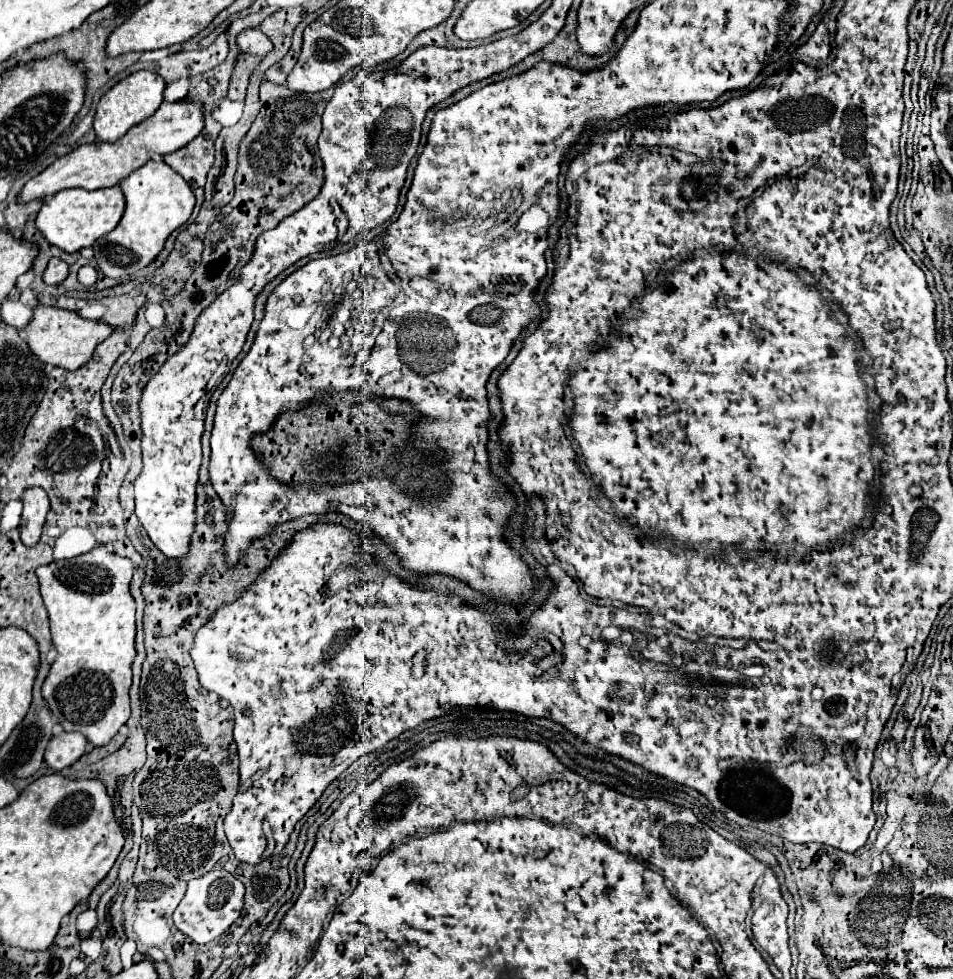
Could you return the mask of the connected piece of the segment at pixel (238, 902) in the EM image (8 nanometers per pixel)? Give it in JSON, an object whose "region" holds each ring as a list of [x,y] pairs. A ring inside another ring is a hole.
{"region":[[[223,869],[205,873],[203,877],[191,879],[187,883],[185,897],[179,903],[179,907],[175,909],[173,921],[175,921],[177,929],[183,931],[185,935],[189,935],[195,943],[209,943],[209,941],[217,939],[221,933],[225,933],[235,923],[235,919],[241,915],[243,895],[245,895],[243,883],[239,879],[235,879],[231,873],[227,873]]]}

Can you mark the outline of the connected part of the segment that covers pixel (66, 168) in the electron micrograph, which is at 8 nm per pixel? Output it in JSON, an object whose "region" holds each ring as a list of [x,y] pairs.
{"region":[[[177,101],[177,103],[161,103],[159,111],[139,123],[139,127],[131,127],[123,139],[117,139],[115,143],[91,143],[91,145],[79,145],[71,153],[57,157],[47,169],[31,177],[21,193],[17,195],[19,203],[29,203],[35,199],[47,199],[53,193],[59,193],[61,189],[103,189],[119,185],[121,179],[125,179],[129,173],[145,165],[153,155],[167,155],[175,151],[177,147],[185,147],[191,139],[195,139],[203,129],[203,109],[199,103],[189,101]]]}

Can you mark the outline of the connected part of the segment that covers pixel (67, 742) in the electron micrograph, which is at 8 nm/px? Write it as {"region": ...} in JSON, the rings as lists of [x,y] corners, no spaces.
{"region":[[[59,733],[55,735],[45,751],[45,763],[53,771],[61,771],[69,765],[73,765],[87,747],[87,739],[81,733]]]}

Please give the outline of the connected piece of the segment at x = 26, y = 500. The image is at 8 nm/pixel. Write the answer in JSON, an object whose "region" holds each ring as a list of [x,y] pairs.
{"region":[[[31,487],[31,489],[25,489],[21,501],[23,501],[23,515],[19,525],[21,541],[25,545],[35,545],[41,537],[45,515],[49,513],[49,499],[43,489]]]}

